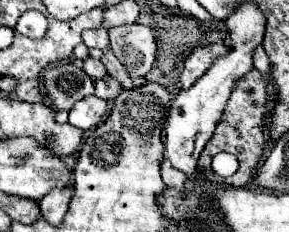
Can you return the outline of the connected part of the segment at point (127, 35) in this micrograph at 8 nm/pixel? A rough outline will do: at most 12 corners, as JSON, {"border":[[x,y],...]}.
{"border":[[148,26],[108,30],[114,56],[132,78],[146,76],[156,58]]}

